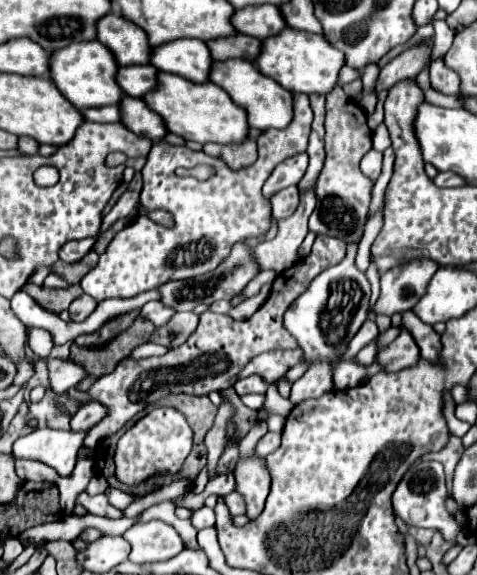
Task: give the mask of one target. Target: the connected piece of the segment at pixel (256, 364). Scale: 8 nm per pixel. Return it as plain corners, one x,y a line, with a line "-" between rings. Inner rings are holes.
300,348
266,352
266,354
260,354
258,358
252,358
248,362
248,366
242,372
242,378
250,376
250,374
260,374
268,384
272,384
278,378
282,378
300,360
302,360
302,350

